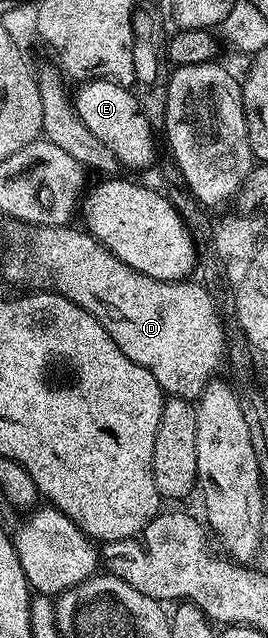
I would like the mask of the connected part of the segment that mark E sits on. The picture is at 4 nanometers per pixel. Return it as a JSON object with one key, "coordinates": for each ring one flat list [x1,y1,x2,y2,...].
{"coordinates":[[95,78,85,80,80,83,81,86,72,95,71,101,74,110,77,111,79,120,83,120,83,124,87,124,87,128,91,128,91,132,99,140,103,140,103,144,107,144,107,148,111,152,115,152,115,156,120,160,122,167,129,168,134,166,135,169,141,170,144,166,152,167,155,162,155,153,153,154,153,137,155,131,151,124,147,122,147,117,140,110,137,103,135,93,128,86,120,86,118,82,109,82,105,78]]}

